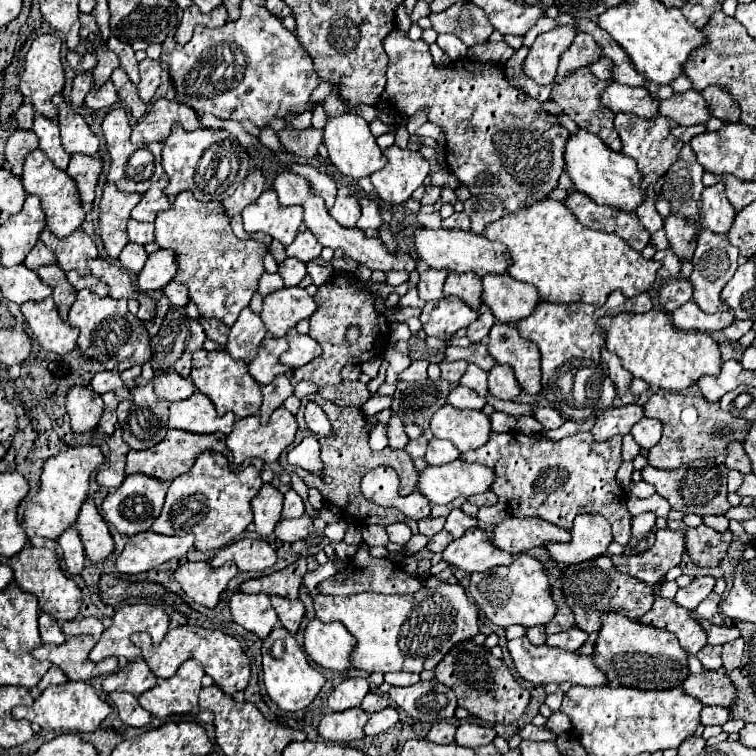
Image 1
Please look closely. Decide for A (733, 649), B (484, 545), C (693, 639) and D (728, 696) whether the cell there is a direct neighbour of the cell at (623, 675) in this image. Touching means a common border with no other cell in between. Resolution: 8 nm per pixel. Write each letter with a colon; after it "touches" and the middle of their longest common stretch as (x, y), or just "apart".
A: apart
B: apart
C: touches (665, 630)
D: touches (684, 680)

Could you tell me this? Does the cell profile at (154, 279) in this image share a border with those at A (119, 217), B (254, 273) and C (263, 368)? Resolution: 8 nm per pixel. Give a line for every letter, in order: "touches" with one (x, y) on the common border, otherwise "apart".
A: apart
B: touches (175, 258)
C: apart

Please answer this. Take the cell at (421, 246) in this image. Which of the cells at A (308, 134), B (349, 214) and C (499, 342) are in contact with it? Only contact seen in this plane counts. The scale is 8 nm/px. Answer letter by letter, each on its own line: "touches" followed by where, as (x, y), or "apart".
A: apart
B: apart
C: apart

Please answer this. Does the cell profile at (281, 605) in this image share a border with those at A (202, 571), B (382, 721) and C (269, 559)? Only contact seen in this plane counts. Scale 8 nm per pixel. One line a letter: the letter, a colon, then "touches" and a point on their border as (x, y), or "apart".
A: apart
B: apart
C: apart

